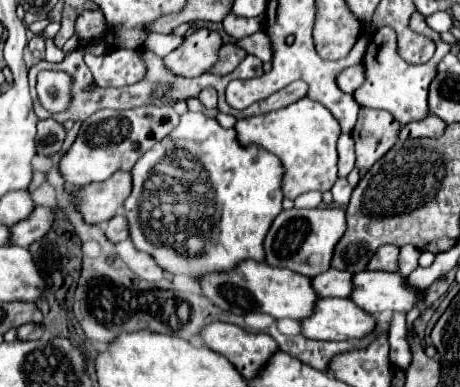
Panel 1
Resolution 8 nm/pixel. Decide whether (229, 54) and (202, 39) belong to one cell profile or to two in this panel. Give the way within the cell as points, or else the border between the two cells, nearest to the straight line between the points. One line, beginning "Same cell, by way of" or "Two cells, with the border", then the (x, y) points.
Two cells, with the border (208, 72), (215, 65), (215, 62), (218, 60), (219, 50), (221, 49), (221, 46), (224, 44)

